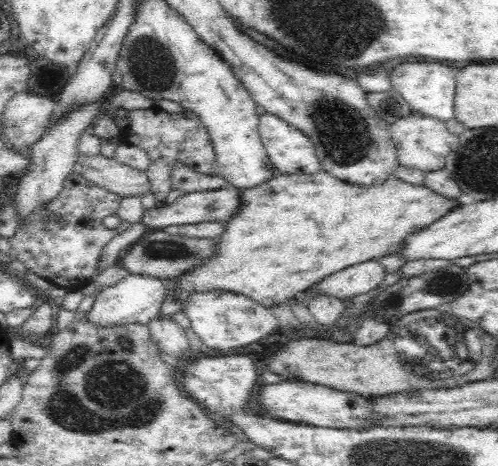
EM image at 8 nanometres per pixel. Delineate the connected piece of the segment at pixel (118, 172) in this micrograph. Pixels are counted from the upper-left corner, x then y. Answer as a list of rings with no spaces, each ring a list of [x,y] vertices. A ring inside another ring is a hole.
[[[80,154],[75,162],[74,172],[81,173],[97,187],[120,195],[122,198],[142,197],[152,191],[151,181],[145,171],[124,165],[115,157]]]

